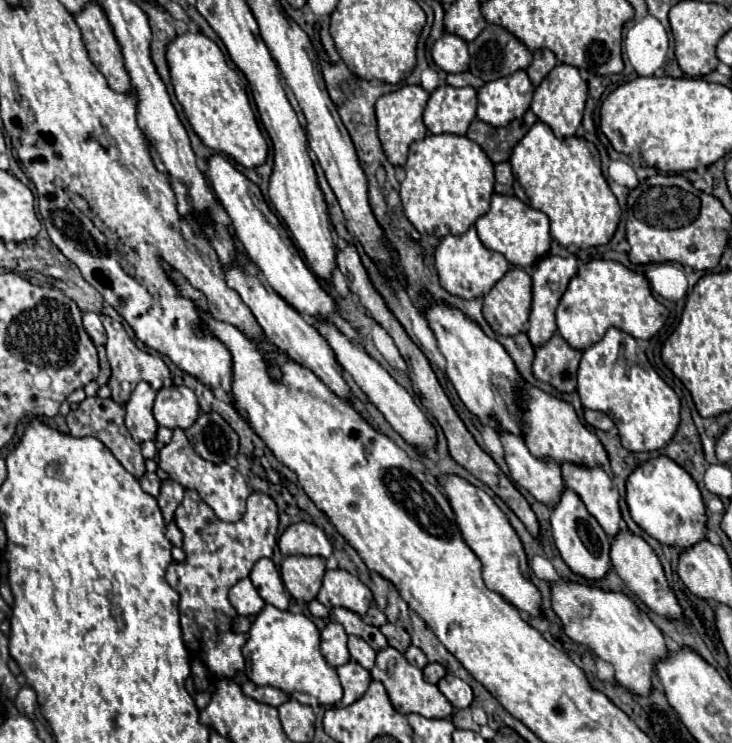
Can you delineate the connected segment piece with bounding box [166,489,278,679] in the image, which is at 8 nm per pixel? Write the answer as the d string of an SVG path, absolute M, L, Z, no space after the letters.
M186 489L174 521L184 535L182 551L186 553L186 559L182 563L170 563L166 581L180 593L180 625L184 645L206 665L214 679L234 679L236 673L244 671L242 647L248 641L248 633L236 633L232 629L232 635L208 635L208 623L232 623L236 619L236 611L228 601L228 589L236 581L248 577L258 559L272 557L278 537L276 503L270 495L252 491L244 517L236 523L226 523L216 517L198 491Z

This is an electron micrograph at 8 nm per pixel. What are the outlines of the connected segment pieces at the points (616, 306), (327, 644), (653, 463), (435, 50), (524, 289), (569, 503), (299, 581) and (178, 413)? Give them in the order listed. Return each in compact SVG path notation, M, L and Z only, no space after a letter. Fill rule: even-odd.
M602 259L588 261L578 269L556 309L558 333L572 349L578 351L598 343L610 327L622 329L634 339L650 339L654 333L658 333L666 319L668 309L652 297L650 283L642 273L630 271L616 261Z
M330 621L322 629L320 635L322 635L322 645L320 645L322 655L332 667L340 667L340 665L350 661L350 653L348 653L348 647L346 647L348 635L346 635L346 631L340 623Z
M660 455L640 465L626 485L626 503L636 525L668 547L690 549L706 539L706 507L694 479L672 459Z
M456 35L440 37L432 47L432 59L446 73L468 71L468 47Z
M512 267L504 279L500 279L492 291L484 297L484 319L498 335L518 335L530 315L532 303L532 281L530 275Z
M566 491L562 493L560 503L552 509L552 535L554 535L554 543L564 559L564 563L572 569L572 573L588 579L588 581L600 581L606 577L606 573L612 569L612 561L610 561L610 539L604 533L604 529L596 523L596 519L592 519L592 515L588 515L584 503L580 503L580 497L574 491Z
M304 555L286 557L280 567L286 591L294 599L306 603L316 599L324 571L326 571L326 561L322 557L304 557Z
M162 387L154 401L154 419L168 429L188 429L200 415L200 405L188 387Z

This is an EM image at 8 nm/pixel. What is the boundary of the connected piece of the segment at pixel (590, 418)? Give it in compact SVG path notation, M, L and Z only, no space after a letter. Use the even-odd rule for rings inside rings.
M584 411L584 419L586 419L586 423L588 425L592 425L592 427L596 427L596 429L602 429L602 431L610 431L612 427L614 427L614 423L612 423L612 419L608 417L608 415L604 415L604 413L600 413L600 411Z

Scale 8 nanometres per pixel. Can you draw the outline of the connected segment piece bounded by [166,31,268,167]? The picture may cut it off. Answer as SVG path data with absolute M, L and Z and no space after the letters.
M202 33L178 35L166 47L166 61L172 75L176 99L180 101L186 119L196 135L214 151L230 155L244 167L258 167L266 161L268 145L260 133L248 95L238 73L228 67L220 47Z

